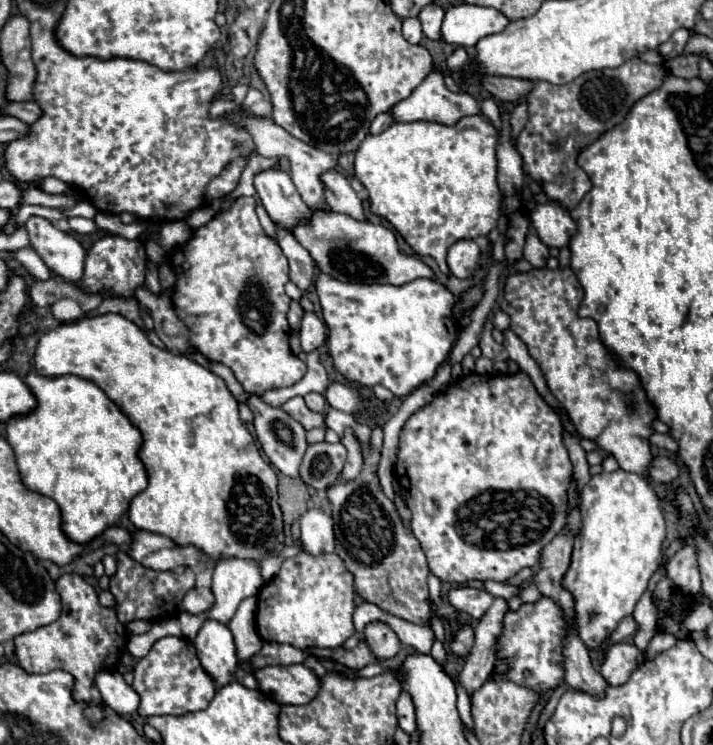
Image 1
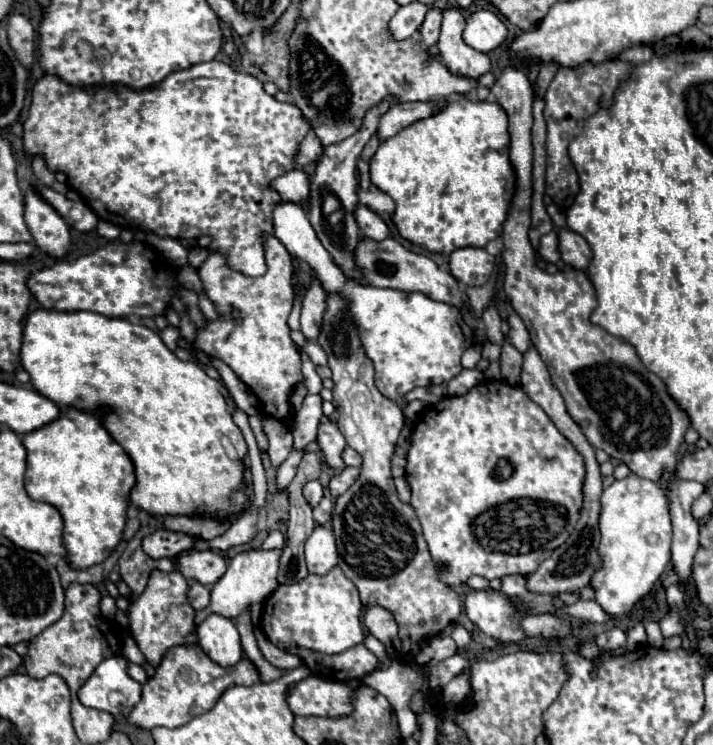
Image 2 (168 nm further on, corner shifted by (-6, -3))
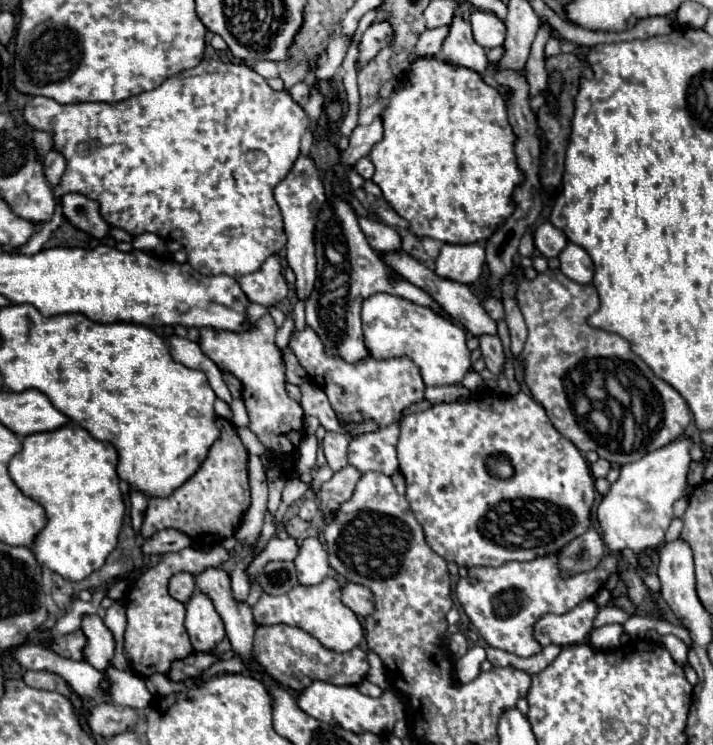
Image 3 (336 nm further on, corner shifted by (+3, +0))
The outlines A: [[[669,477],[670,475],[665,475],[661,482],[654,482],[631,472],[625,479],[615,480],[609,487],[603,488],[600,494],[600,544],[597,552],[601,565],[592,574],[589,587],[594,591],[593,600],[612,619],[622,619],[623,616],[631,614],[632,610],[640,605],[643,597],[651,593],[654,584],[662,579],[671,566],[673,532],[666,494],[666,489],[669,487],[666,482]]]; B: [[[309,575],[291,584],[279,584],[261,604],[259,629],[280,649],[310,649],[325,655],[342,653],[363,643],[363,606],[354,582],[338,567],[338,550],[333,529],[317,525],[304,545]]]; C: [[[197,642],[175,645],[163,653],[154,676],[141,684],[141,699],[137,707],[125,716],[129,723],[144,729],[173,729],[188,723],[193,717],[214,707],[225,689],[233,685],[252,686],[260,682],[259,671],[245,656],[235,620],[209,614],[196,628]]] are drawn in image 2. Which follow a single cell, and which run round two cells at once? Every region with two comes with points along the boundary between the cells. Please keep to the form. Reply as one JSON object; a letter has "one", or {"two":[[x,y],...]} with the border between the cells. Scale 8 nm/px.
{"A":"one","B":{"two":[[336,565],[323,574],[309,573]]},"C":{"two":[[197,641],[199,646],[214,661],[223,666],[231,666],[244,656]]}}

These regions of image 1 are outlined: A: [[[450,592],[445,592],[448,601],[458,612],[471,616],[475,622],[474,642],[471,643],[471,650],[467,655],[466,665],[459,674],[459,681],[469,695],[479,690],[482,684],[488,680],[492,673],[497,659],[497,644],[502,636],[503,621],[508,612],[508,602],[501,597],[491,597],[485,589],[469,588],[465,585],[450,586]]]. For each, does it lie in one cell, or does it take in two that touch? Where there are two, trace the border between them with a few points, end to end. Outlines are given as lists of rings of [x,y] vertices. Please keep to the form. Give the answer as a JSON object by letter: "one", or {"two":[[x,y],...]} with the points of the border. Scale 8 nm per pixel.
{"A":{"two":[[492,598],[490,605],[475,623]]}}

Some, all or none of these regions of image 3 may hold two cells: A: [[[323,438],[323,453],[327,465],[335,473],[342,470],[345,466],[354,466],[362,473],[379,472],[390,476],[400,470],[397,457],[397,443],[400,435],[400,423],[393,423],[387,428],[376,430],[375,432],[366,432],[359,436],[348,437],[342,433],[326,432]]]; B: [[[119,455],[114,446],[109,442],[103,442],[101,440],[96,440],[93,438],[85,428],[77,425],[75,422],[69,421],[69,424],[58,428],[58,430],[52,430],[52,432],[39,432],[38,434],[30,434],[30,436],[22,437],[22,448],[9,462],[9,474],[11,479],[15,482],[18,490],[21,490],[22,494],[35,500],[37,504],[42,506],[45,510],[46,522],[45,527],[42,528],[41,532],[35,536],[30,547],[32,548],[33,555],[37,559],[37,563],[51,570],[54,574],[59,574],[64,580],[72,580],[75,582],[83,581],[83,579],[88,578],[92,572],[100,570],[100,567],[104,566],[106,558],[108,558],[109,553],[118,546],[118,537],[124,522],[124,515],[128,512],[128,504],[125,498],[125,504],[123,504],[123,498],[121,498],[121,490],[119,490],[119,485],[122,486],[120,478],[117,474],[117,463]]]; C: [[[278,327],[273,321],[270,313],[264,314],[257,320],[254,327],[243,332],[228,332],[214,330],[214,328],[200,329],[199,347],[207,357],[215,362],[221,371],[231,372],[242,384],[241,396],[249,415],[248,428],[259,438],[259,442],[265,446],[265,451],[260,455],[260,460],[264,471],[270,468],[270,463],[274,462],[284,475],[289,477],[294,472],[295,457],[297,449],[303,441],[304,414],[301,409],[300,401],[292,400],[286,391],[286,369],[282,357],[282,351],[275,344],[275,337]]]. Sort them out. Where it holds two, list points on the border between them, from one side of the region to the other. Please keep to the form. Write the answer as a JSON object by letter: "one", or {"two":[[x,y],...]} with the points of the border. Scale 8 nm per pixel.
{"A":{"two":[[350,437],[347,446],[347,460],[349,464]]},"B":"one","C":"one"}

